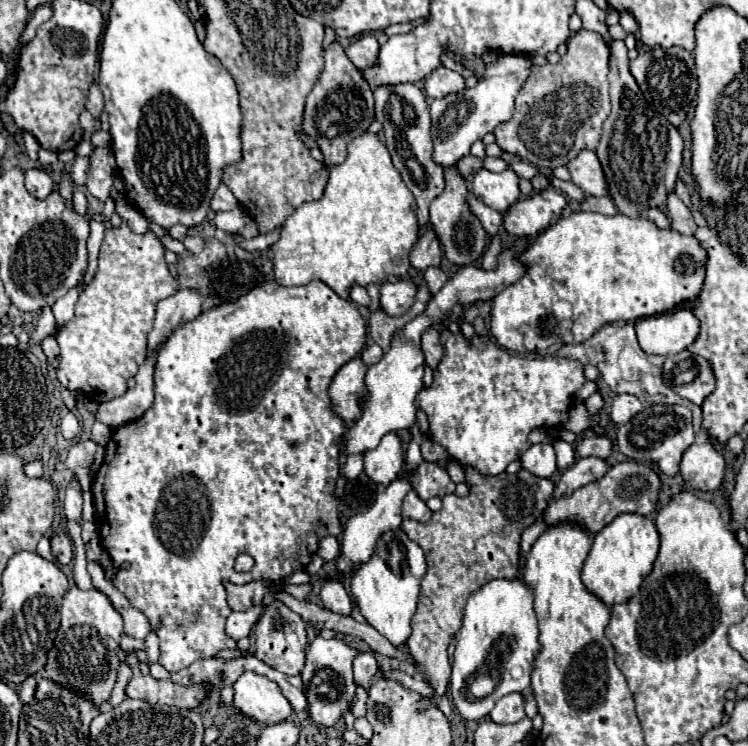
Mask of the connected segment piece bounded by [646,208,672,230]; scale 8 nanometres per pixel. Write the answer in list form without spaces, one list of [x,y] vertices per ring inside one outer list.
[[[650,208],[648,212],[646,212],[646,216],[658,226],[658,228],[662,228],[662,230],[668,230],[672,224],[670,224],[670,220],[668,220],[668,216],[662,212],[662,210],[658,210],[658,208]]]

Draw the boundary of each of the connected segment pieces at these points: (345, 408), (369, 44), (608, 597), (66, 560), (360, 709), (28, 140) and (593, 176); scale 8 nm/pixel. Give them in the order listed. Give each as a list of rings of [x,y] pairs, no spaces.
[[[354,358],[336,372],[330,384],[328,396],[332,400],[332,412],[346,424],[352,424],[352,420],[360,416],[358,398],[364,392],[364,372],[364,362],[360,358]]]
[[[366,34],[366,36],[362,36],[362,38],[358,38],[356,42],[352,42],[350,46],[346,46],[346,56],[352,60],[352,64],[356,66],[356,68],[366,68],[368,64],[374,64],[376,62],[376,52],[378,52],[378,48],[380,48],[380,44],[378,44],[378,40],[374,38],[374,36],[370,36],[370,34]]]
[[[620,514],[606,524],[592,542],[588,558],[582,568],[582,582],[590,594],[602,600],[608,608],[614,604],[626,604],[638,594],[644,578],[652,572],[658,556],[658,532],[650,516]]]
[[[58,534],[50,540],[52,544],[52,556],[54,556],[54,562],[56,564],[70,564],[70,560],[74,558],[74,552],[72,552],[72,540],[68,534]]]
[[[362,686],[356,688],[356,698],[354,698],[354,704],[350,708],[350,712],[354,714],[354,718],[362,718],[364,712],[366,712],[366,690]]]
[[[24,131],[23,138],[28,157],[31,160],[37,160],[40,144],[36,140],[36,138],[34,138],[34,136],[32,136],[32,134],[30,134],[29,132]]]
[[[592,150],[580,152],[574,160],[568,162],[568,172],[572,182],[584,190],[588,196],[608,196],[606,180],[600,168],[600,162]]]

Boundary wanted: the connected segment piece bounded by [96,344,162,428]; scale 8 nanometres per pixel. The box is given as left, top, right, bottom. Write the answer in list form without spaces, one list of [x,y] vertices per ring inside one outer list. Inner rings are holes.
[[[158,344],[144,358],[144,364],[138,368],[136,388],[128,390],[124,396],[120,396],[116,400],[100,404],[96,420],[108,424],[110,428],[118,428],[120,424],[140,418],[154,404],[154,366],[156,366],[160,346],[162,344]]]

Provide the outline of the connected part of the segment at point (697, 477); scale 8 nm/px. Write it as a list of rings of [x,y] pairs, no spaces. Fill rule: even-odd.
[[[692,444],[680,462],[680,474],[686,486],[692,490],[712,492],[718,490],[724,478],[726,460],[724,456],[710,444]]]

